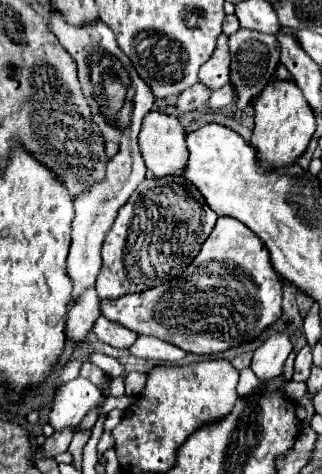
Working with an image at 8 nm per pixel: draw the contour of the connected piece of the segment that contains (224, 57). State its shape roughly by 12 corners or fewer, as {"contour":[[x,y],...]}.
{"contour":[[228,36],[200,68],[198,80],[208,90],[228,84]]}

